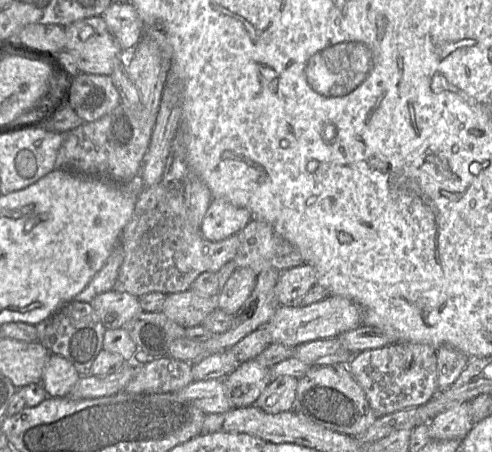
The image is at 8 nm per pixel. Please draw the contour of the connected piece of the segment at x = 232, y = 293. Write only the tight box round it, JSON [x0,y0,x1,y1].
[218,267,257,315]

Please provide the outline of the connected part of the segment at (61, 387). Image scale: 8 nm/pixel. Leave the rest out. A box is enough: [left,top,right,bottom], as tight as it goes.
[42,353,81,397]

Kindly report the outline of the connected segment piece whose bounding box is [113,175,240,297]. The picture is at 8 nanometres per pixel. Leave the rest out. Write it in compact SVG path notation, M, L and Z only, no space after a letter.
M164 175L162 176L162 179L159 182L157 182L155 185L151 187L144 188L143 191L138 195L135 201L133 215L121 233L119 246L121 246L123 250L123 263L119 269L118 277L116 279L113 288L117 291L128 292L136 297L139 297L143 294L150 293L150 292L162 292L166 295L171 293L183 292L190 288L192 282L197 278L199 274L205 271L217 272L225 263L232 260L235 254L237 253L239 243L240 243L238 235L233 234L220 241L209 241L205 239L201 235L199 229L197 229L194 225L192 225L189 220L183 192L179 191L178 189L174 189L173 186L165 187L165 183L163 179L164 179Z

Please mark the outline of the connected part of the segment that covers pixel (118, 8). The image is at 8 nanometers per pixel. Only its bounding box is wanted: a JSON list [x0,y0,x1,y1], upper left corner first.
[100,2,144,51]

